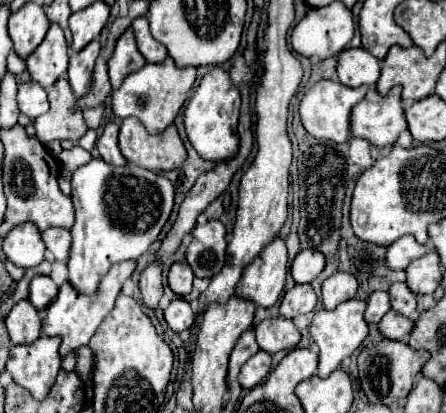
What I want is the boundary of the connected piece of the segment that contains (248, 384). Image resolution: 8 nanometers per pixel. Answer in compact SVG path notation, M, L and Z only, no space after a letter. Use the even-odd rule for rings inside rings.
M259 351L243 365L239 373L239 383L243 389L253 389L269 375L269 371L271 371L271 355Z

